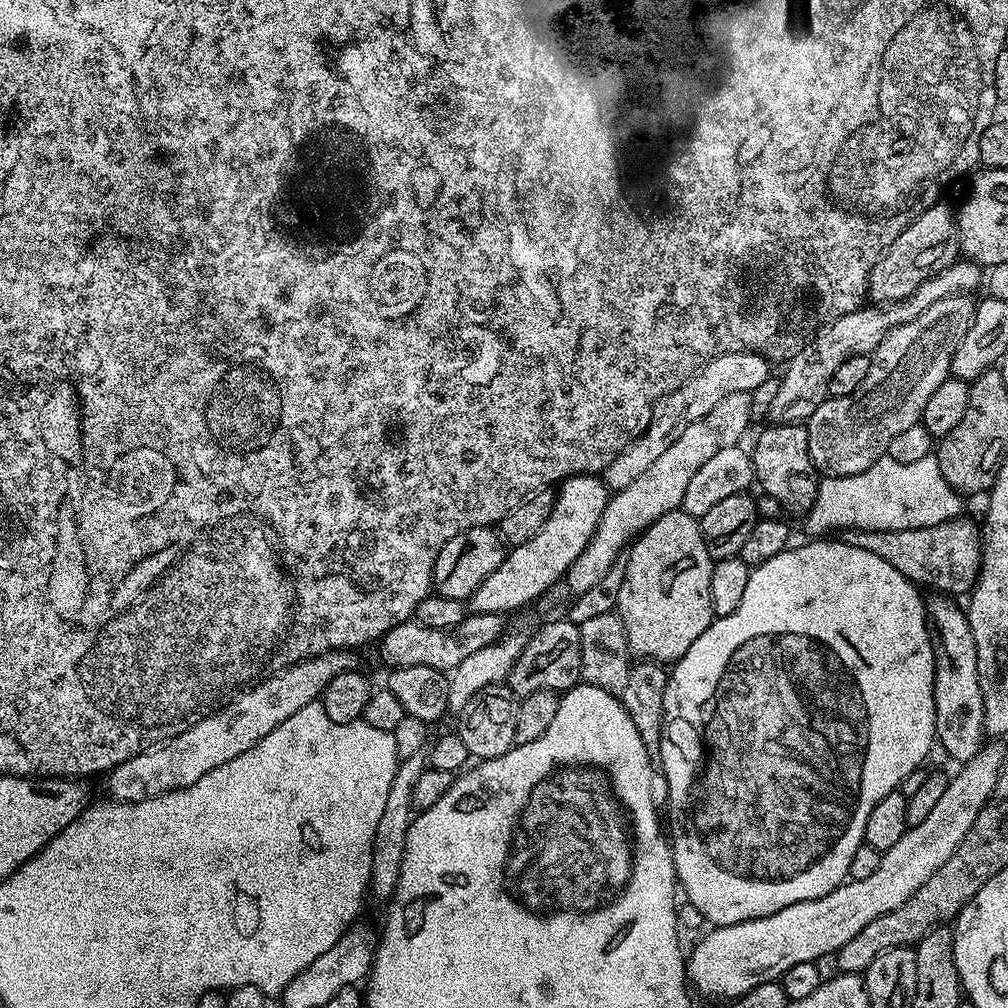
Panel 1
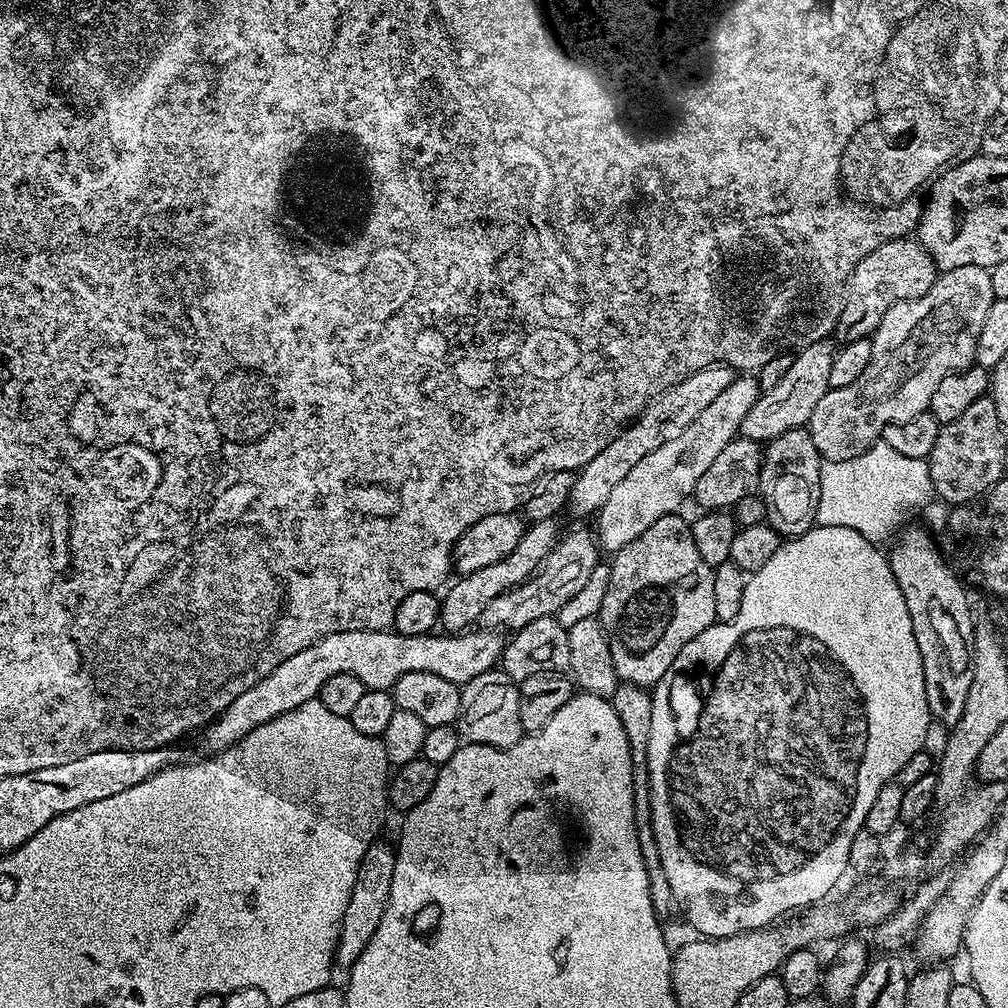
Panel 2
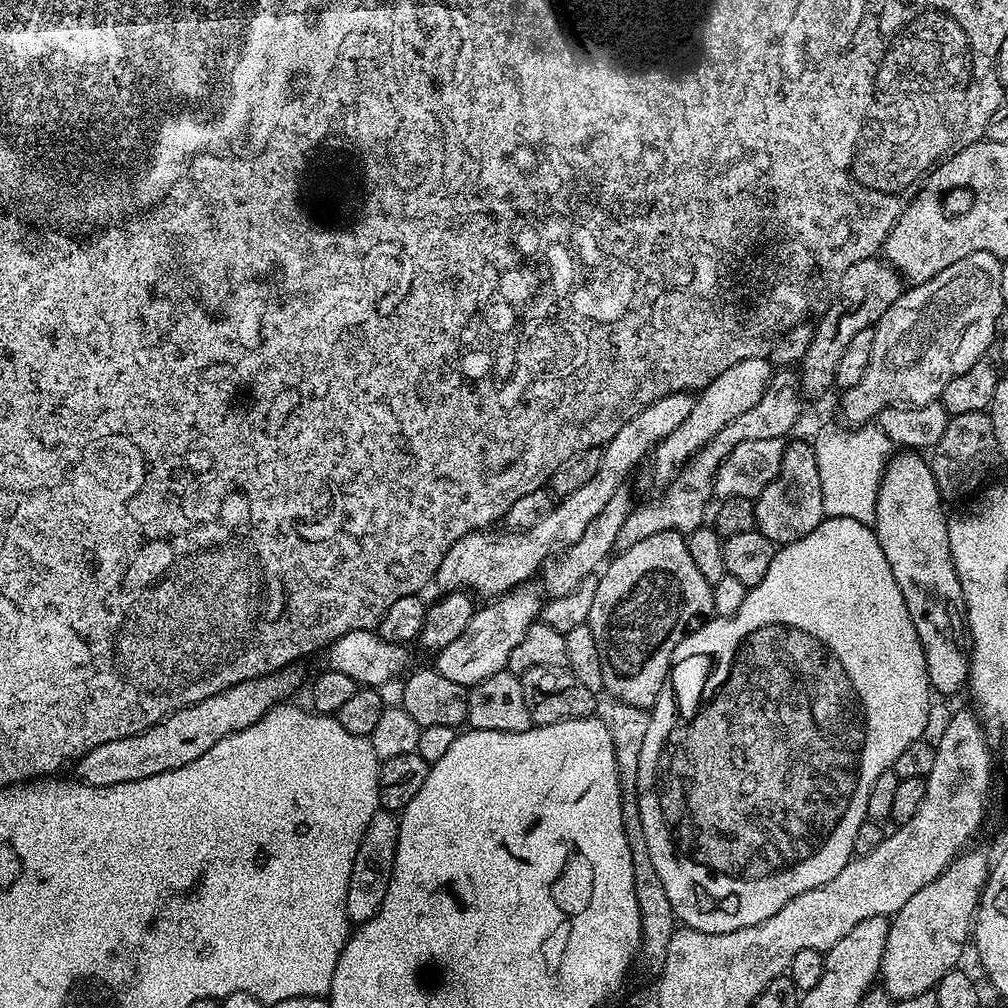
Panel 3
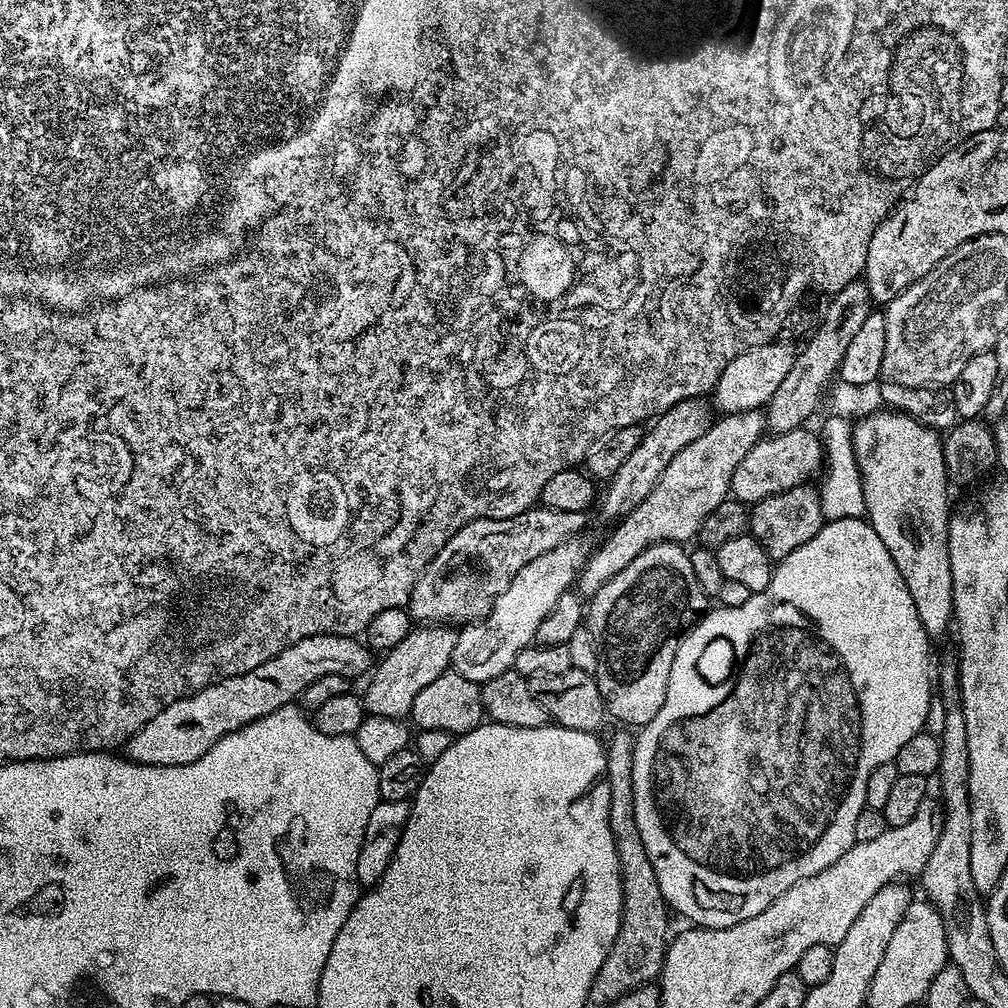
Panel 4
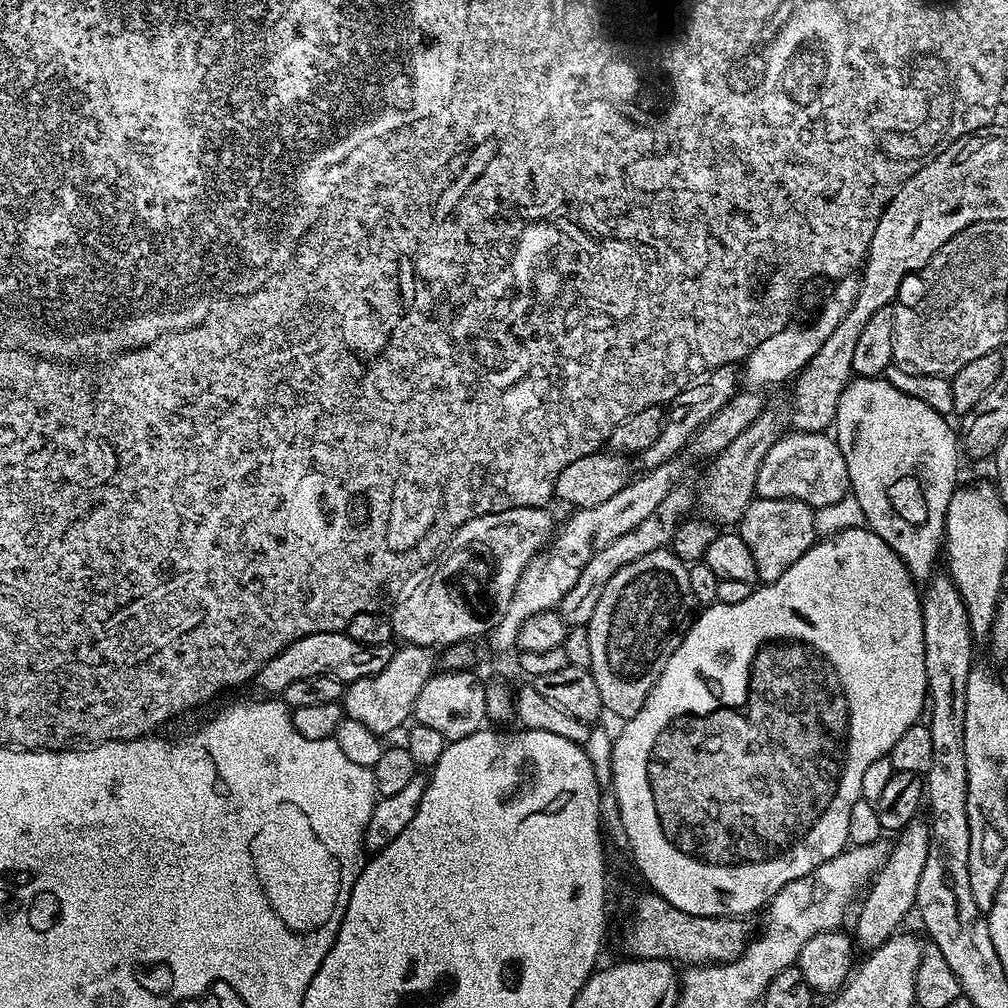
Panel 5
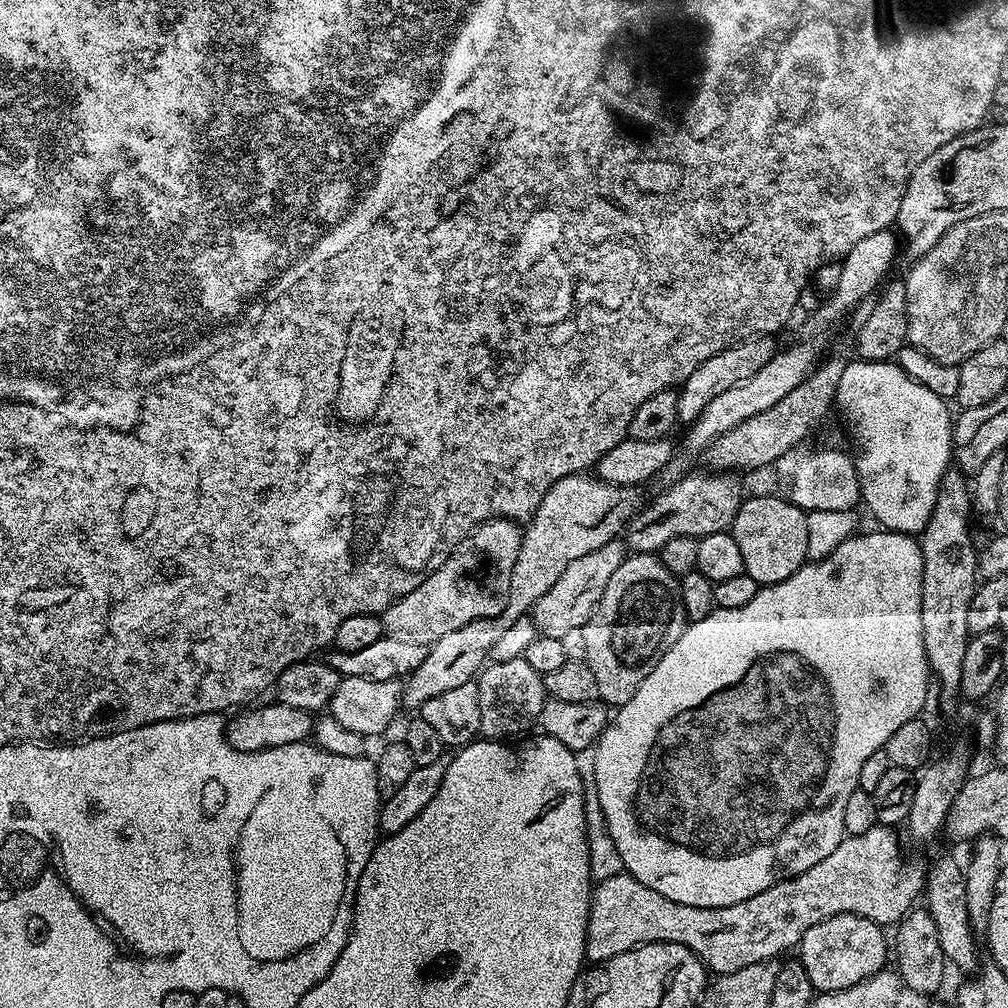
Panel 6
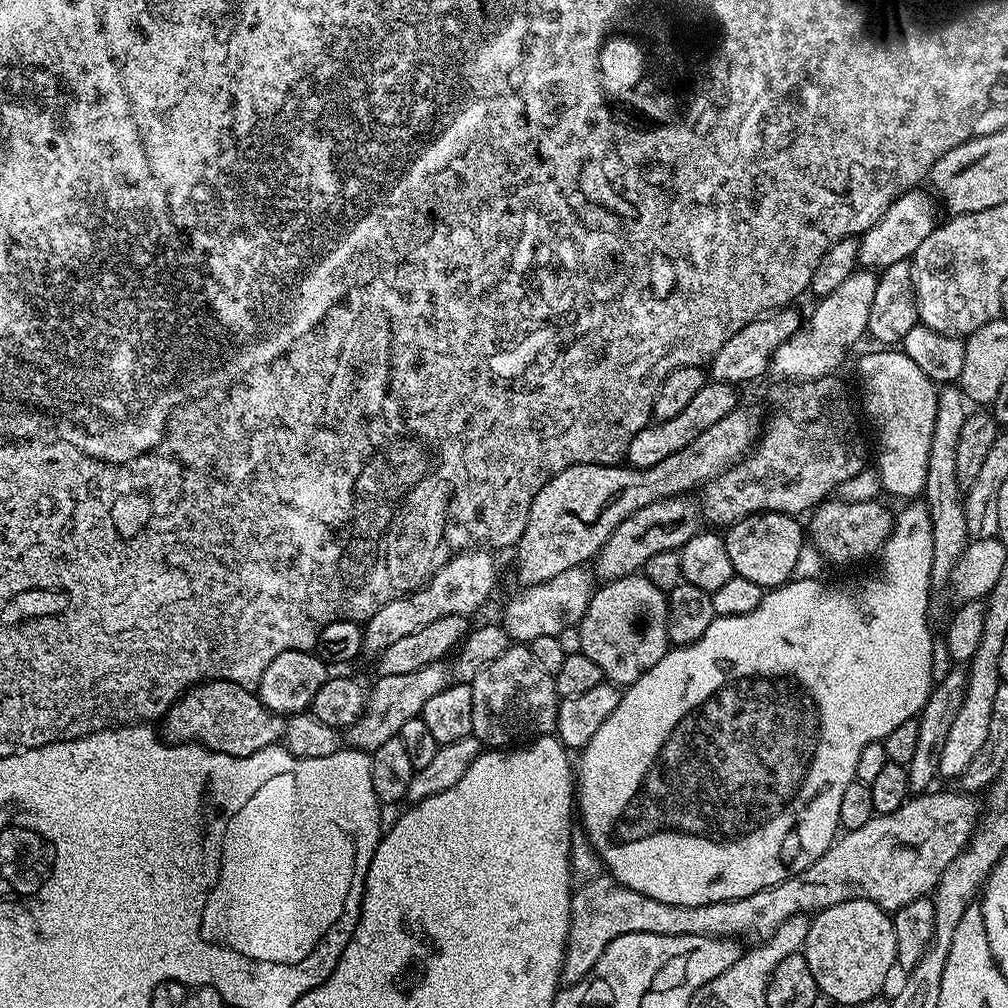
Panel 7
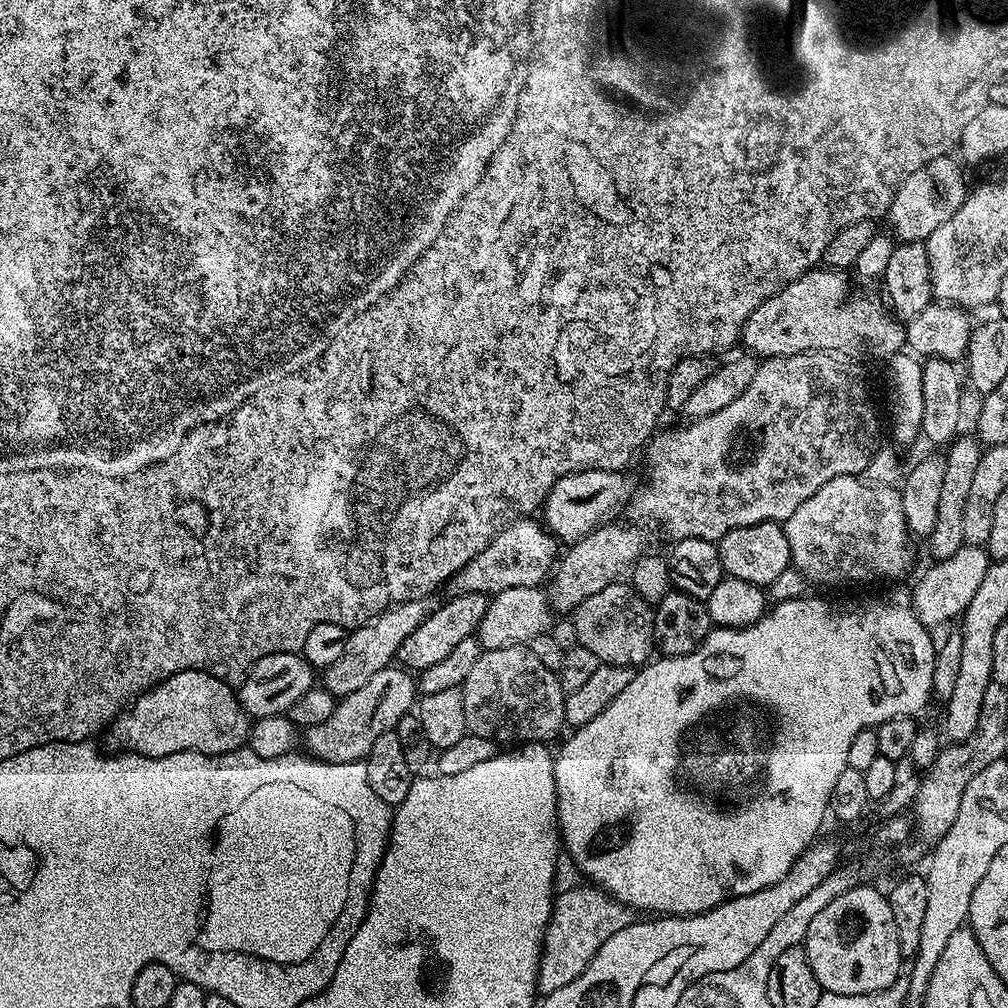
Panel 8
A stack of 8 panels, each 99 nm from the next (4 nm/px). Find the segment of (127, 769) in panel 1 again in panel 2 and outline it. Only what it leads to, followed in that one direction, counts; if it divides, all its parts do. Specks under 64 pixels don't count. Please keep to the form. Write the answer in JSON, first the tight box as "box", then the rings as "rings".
{"box":[202,630,506,754],"rings":[[[350,630],[322,637],[318,642],[306,646],[306,650],[298,650],[298,654],[286,658],[286,662],[282,662],[282,666],[270,670],[270,674],[266,674],[266,678],[262,678],[262,682],[250,686],[250,690],[246,690],[246,694],[238,694],[238,698],[234,698],[234,702],[230,702],[230,706],[219,713],[216,719],[203,729],[202,735],[204,735],[204,744],[208,747],[207,751],[215,754],[232,748],[242,738],[246,738],[246,734],[250,734],[250,730],[302,706],[302,702],[317,699],[322,690],[322,682],[326,682],[326,678],[334,678],[334,674],[354,674],[354,678],[358,678],[358,682],[362,682],[365,689],[368,690],[374,688],[391,690],[394,682],[398,682],[398,678],[402,678],[402,674],[410,674],[414,670],[426,670],[430,674],[438,674],[450,682],[463,686],[470,683],[478,674],[493,671],[504,654],[506,640],[505,637],[500,637],[503,635],[496,630],[465,630],[459,634],[436,635],[403,636],[395,630],[383,632]]]}

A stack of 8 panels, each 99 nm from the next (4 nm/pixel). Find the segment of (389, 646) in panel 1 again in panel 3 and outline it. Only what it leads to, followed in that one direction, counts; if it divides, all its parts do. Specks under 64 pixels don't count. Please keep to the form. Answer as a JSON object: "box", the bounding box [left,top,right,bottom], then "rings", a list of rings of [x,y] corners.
{"box":[542,487,634,597],"rings":[[[627,487],[614,490],[614,498],[610,498],[610,502],[606,502],[606,506],[592,519],[590,526],[586,526],[582,538],[578,538],[578,542],[573,544],[563,545],[559,551],[548,557],[542,569],[542,592],[545,597],[570,594],[570,590],[574,590],[574,586],[578,586],[582,578],[590,578],[601,571],[602,565],[613,555],[618,530],[622,530],[622,522],[626,522],[626,518],[633,510],[634,501],[628,491]]]}

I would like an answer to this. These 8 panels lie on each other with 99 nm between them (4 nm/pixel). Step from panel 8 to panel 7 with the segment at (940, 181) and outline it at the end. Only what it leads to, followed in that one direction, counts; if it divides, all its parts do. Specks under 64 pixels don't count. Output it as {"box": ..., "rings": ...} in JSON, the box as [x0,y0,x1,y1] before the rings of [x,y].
{"box":[859,190,938,270],"rings":[[[910,190],[891,201],[886,214],[879,216],[876,224],[862,233],[859,237],[859,263],[865,269],[883,270],[894,266],[894,262],[908,260],[918,250],[918,246],[926,242],[926,238],[938,223],[938,217],[936,217],[937,205],[933,197],[927,191],[925,192]]]}

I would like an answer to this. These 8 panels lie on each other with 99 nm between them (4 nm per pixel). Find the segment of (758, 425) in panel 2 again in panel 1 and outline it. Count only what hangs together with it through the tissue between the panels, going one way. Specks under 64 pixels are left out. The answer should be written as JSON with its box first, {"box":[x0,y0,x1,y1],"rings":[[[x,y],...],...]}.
{"box":[768,258,982,424],"rings":[[[964,258],[955,264],[951,264],[946,270],[942,270],[938,275],[931,276],[926,282],[922,282],[922,286],[918,286],[918,290],[914,290],[914,294],[910,294],[907,300],[900,300],[897,304],[885,304],[883,306],[871,306],[872,308],[868,308],[869,306],[861,306],[856,309],[855,312],[851,312],[850,314],[846,314],[842,318],[838,318],[834,322],[830,322],[829,324],[824,325],[823,328],[820,329],[819,332],[816,333],[815,336],[812,337],[811,340],[808,341],[808,345],[804,347],[802,350],[798,350],[798,354],[793,358],[793,360],[787,361],[786,367],[788,368],[784,372],[784,377],[780,380],[780,385],[776,388],[776,393],[772,396],[772,405],[768,408],[768,420],[778,423],[778,424],[799,424],[801,422],[807,422],[812,415],[814,414],[814,410],[818,410],[818,406],[822,406],[822,402],[824,400],[829,399],[828,395],[828,387],[830,386],[830,378],[834,378],[834,370],[838,370],[838,366],[842,366],[842,362],[846,362],[846,358],[850,358],[851,356],[868,356],[869,354],[876,351],[876,348],[882,342],[882,338],[886,338],[886,334],[891,328],[896,328],[900,324],[905,324],[906,322],[913,320],[918,316],[918,314],[922,314],[922,310],[926,310],[929,306],[934,306],[934,302],[938,302],[942,298],[946,298],[947,296],[955,296],[957,294],[972,294],[975,293],[975,288],[978,289],[982,284],[982,268],[981,265],[972,263],[971,260]]]}

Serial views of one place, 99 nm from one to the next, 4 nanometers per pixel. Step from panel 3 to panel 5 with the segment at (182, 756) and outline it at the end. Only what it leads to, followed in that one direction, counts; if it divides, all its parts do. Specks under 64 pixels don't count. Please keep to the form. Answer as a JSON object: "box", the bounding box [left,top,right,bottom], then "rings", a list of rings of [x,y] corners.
{"box":[254,631,393,694],"rings":[[[347,631],[306,634],[306,638],[298,638],[292,644],[286,645],[274,658],[270,658],[270,662],[266,662],[262,670],[256,673],[254,684],[268,692],[264,694],[283,694],[290,682],[298,682],[302,678],[329,676],[341,682],[370,678],[386,670],[393,651],[392,644],[366,646],[362,642],[354,642],[354,638],[350,638]]]}

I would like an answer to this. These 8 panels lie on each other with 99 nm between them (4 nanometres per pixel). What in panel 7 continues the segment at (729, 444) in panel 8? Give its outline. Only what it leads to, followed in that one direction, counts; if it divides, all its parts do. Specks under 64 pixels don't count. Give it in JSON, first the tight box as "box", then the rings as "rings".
{"box":[702,375,866,526],"rings":[[[839,375],[818,377],[789,383],[776,396],[776,413],[767,417],[757,439],[756,447],[744,459],[732,465],[728,471],[703,485],[702,516],[709,525],[727,526],[735,520],[753,516],[759,512],[781,512],[799,517],[800,512],[811,513],[839,489],[842,482],[854,478],[866,467],[864,440],[856,425],[856,412],[848,397],[848,388]]]}

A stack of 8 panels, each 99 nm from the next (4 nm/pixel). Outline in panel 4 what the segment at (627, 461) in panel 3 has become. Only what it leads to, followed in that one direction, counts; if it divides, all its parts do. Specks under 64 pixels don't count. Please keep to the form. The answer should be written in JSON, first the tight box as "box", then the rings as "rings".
{"box":[407,506,583,626],"rings":[[[533,506],[518,510],[510,518],[501,520],[472,520],[463,524],[457,532],[446,542],[446,546],[435,556],[428,569],[418,578],[414,590],[408,595],[407,609],[413,621],[429,624],[447,624],[449,626],[463,626],[475,624],[478,620],[485,620],[502,590],[510,586],[514,574],[526,566],[526,562],[534,562],[538,554],[546,554],[546,550],[554,550],[569,536],[583,533],[583,512],[559,512],[553,508]]]}

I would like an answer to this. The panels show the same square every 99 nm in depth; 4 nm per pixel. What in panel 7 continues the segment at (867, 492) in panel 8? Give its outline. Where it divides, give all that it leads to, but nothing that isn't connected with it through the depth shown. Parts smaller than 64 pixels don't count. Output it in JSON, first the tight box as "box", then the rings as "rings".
{"box":[811,498,894,565],"rings":[[[829,498],[811,513],[811,535],[812,532],[816,535],[814,537],[815,546],[824,555],[824,559],[829,565],[856,564],[859,560],[866,559],[867,556],[875,557],[879,553],[888,540],[888,535],[891,534],[894,523],[893,513],[891,511],[888,513],[880,503],[879,499],[867,500],[866,502],[846,502],[839,498]]]}

